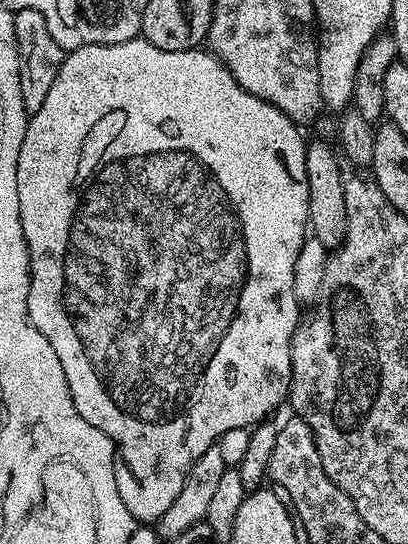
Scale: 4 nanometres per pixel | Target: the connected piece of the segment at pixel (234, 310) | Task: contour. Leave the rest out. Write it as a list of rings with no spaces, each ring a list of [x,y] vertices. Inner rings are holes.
[[[139,36],[121,42],[120,44],[108,44],[107,46],[81,46],[69,51],[63,57],[60,72],[56,72],[56,80],[52,80],[52,88],[48,88],[48,96],[44,96],[44,104],[35,114],[29,115],[24,132],[24,144],[20,144],[20,160],[16,164],[16,192],[20,196],[20,224],[24,228],[24,240],[28,244],[30,253],[30,287],[28,288],[28,316],[36,328],[52,344],[52,352],[56,352],[56,360],[60,360],[60,368],[64,368],[64,376],[68,380],[70,395],[74,401],[76,412],[88,420],[88,424],[96,424],[106,435],[114,441],[116,454],[120,461],[114,467],[116,476],[116,488],[120,488],[120,500],[124,500],[124,508],[132,512],[135,523],[154,524],[157,523],[172,500],[176,500],[180,488],[184,488],[184,480],[188,480],[188,472],[192,472],[192,464],[208,452],[230,429],[253,428],[259,423],[267,421],[273,410],[278,405],[287,401],[290,393],[290,342],[294,338],[300,321],[298,309],[300,303],[293,294],[293,269],[296,268],[296,258],[300,255],[302,242],[308,237],[308,223],[310,213],[308,212],[308,172],[306,171],[306,147],[302,142],[302,134],[299,127],[284,112],[280,112],[272,104],[252,96],[228,72],[228,68],[219,58],[205,49],[181,50],[180,52],[164,52],[152,44],[148,44],[145,38]]]

